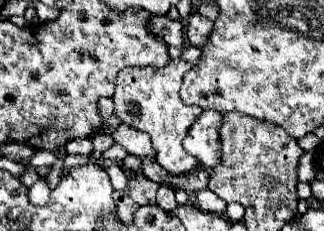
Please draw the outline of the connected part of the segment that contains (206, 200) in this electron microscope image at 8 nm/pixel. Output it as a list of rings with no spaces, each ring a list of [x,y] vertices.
[[[202,189],[202,191],[196,195],[196,201],[198,201],[200,209],[206,209],[206,213],[208,213],[208,211],[210,211],[210,213],[218,213],[218,215],[224,215],[224,213],[226,213],[226,203],[224,203],[218,195],[210,193],[210,189]]]

